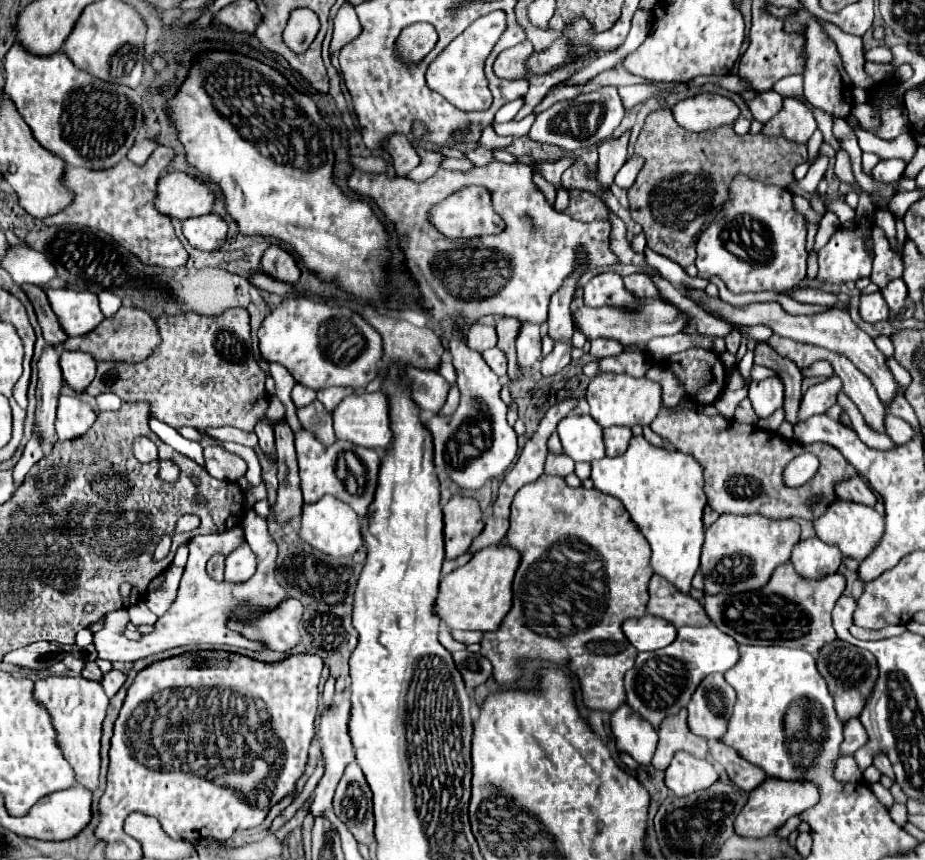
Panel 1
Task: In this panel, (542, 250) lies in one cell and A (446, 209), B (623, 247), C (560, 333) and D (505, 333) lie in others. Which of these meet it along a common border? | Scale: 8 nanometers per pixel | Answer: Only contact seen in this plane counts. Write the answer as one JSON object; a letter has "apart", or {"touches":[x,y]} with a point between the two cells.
{"A":{"touches":[445,199]},"B":{"touches":[608,242]},"C":{"touches":[561,285]},"D":{"touches":[513,316]}}

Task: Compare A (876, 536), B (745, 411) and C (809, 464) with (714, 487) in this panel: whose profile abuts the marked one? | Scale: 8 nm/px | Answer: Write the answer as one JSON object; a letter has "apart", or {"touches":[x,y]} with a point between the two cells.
{"A":{"touches":[826,510]},"B":{"touches":[743,423]},"C":{"touches":[792,460]}}

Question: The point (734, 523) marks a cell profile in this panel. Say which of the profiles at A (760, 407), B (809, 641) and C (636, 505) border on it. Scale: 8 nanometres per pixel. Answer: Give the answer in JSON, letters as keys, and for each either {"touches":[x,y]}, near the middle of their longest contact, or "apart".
{"A":"apart","B":{"touches":[750,590]},"C":{"touches":[701,548]}}

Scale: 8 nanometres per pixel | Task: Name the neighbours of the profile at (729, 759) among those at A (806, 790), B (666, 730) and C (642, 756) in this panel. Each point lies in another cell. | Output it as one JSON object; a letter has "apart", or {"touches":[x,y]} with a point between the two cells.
{"A":{"touches":[757,785]},"B":{"touches":[708,750]},"C":"apart"}

